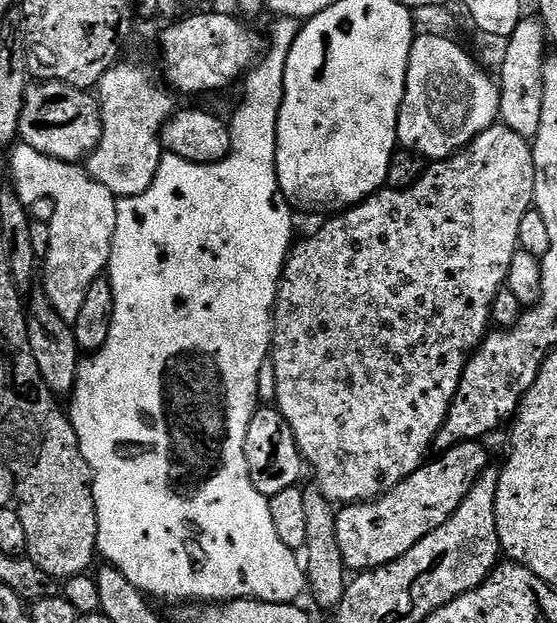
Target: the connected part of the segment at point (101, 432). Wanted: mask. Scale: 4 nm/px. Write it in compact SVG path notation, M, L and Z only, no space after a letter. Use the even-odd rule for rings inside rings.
M283 16L273 21L274 29L268 32L268 47L261 60L255 63L245 77L246 97L242 100L242 105L234 112L234 120L229 121L230 125L230 152L220 162L215 164L193 164L179 156L163 155L160 166L156 172L156 178L152 180L152 186L144 190L144 194L135 196L123 196L118 200L118 217L116 218L116 234L112 242L110 251L110 267L108 269L109 279L114 285L114 317L112 326L108 334L108 342L99 352L87 355L78 365L78 377L74 383L74 390L68 400L68 415L71 426L76 430L80 450L84 454L84 462L88 462L90 473L94 475L94 501L96 502L96 514L98 515L98 551L104 557L105 563L111 567L118 568L124 574L132 586L136 586L147 597L163 596L166 600L182 600L178 602L229 602L231 600L263 600L264 602L280 602L281 604L292 604L299 599L301 592L305 593L308 588L306 579L306 569L303 561L296 557L295 549L284 546L280 542L280 534L276 534L276 525L272 522L272 510L270 501L252 482L248 474L248 462L244 454L244 442L248 434L248 426L252 422L256 409L259 407L258 401L258 379L262 376L262 367L267 367L268 357L272 352L272 341L274 338L274 306L278 303L278 294L282 283L282 271L286 269L286 257L290 255L292 245L295 243L294 236L294 216L290 213L292 208L291 201L287 200L286 195L280 190L278 185L278 171L276 170L276 142L278 141L278 119L280 118L280 106L284 98L284 70L288 62L288 54L292 50L292 42L296 42L299 21L291 16Z

